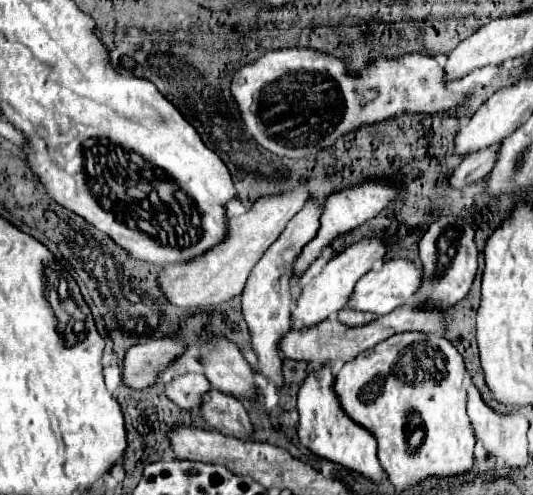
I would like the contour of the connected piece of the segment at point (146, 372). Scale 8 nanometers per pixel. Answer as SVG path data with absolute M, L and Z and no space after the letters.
M162 338L142 346L132 346L126 352L122 362L124 382L134 390L154 384L156 374L164 370L182 352L184 352L184 346L172 338Z

